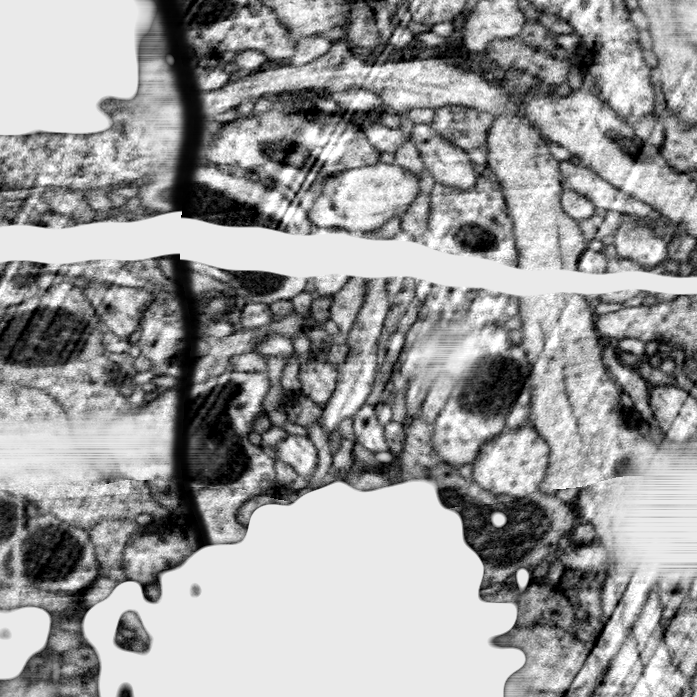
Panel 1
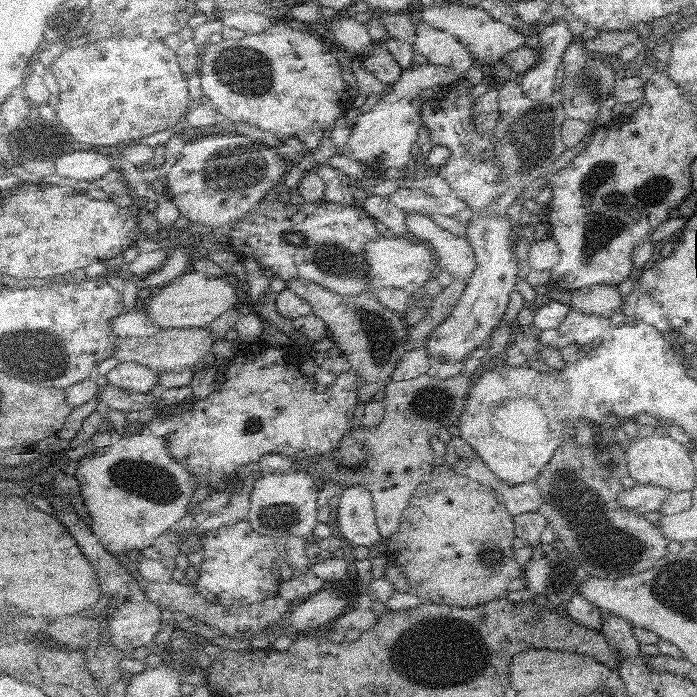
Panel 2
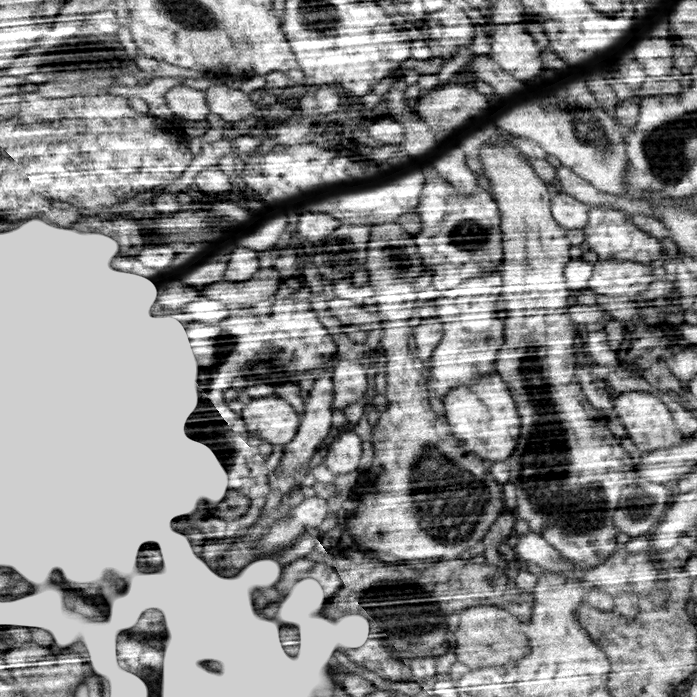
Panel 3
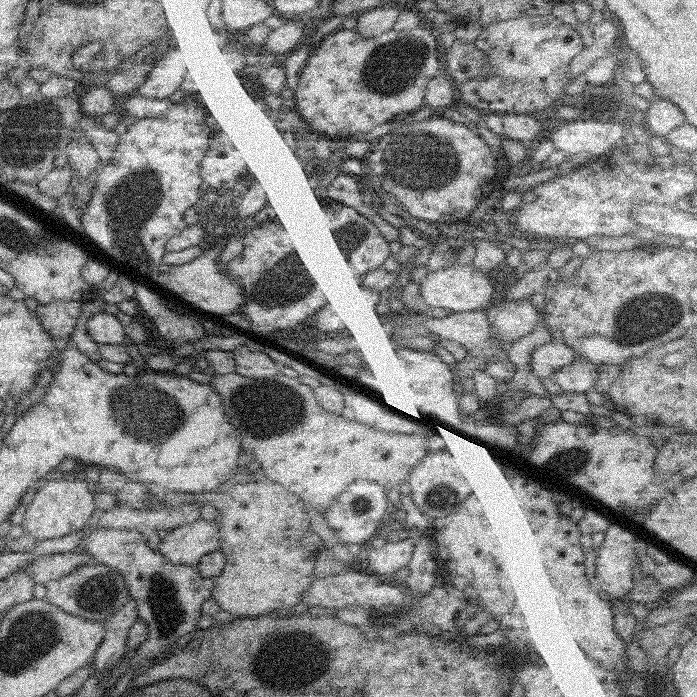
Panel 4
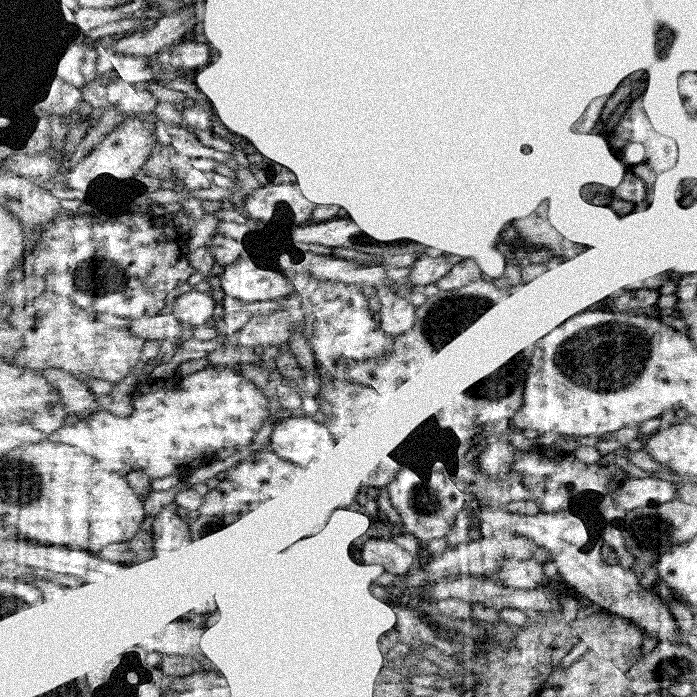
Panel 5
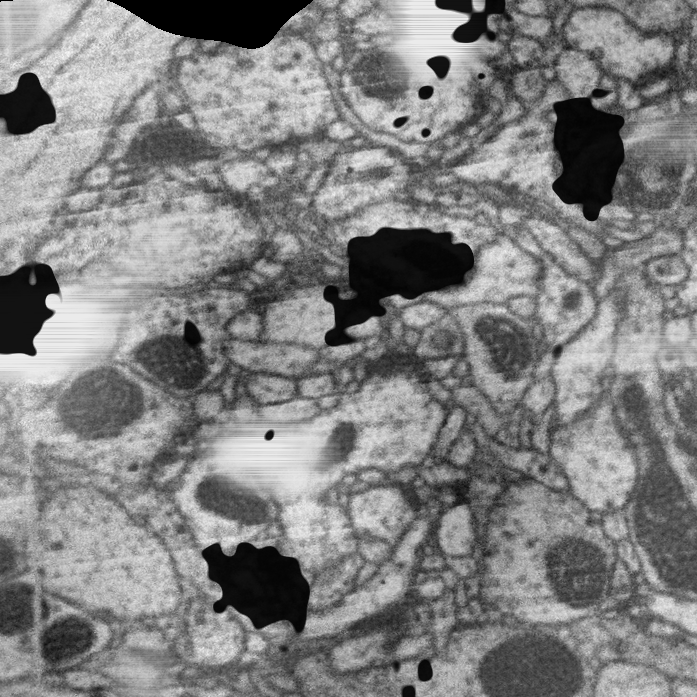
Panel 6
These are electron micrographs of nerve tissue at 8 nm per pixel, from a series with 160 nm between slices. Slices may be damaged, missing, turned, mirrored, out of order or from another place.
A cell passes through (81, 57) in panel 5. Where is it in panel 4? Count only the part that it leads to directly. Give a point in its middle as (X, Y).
(661, 117)

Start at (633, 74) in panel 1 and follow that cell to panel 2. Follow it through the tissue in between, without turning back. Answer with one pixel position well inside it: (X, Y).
(491, 41)

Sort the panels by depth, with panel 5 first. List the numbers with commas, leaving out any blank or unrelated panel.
5, 4, 2, 6, 3, 1

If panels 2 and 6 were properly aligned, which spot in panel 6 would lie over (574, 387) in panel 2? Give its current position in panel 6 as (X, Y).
(671, 408)

